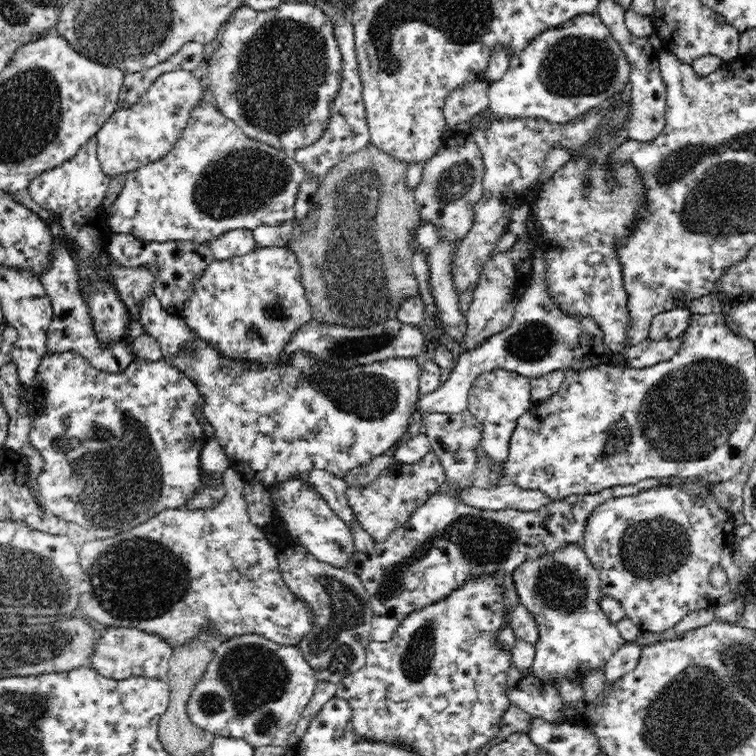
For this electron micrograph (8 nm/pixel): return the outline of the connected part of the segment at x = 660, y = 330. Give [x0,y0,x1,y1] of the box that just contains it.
[649,308,692,340]

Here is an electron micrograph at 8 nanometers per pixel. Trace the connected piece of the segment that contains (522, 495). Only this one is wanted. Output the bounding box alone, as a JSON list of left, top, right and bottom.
[456,482,554,511]

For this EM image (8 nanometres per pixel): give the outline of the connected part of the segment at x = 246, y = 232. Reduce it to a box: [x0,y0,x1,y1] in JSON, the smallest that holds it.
[209,228,256,260]

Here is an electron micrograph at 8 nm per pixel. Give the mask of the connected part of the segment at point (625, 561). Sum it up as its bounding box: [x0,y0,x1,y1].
[580,486,746,632]

